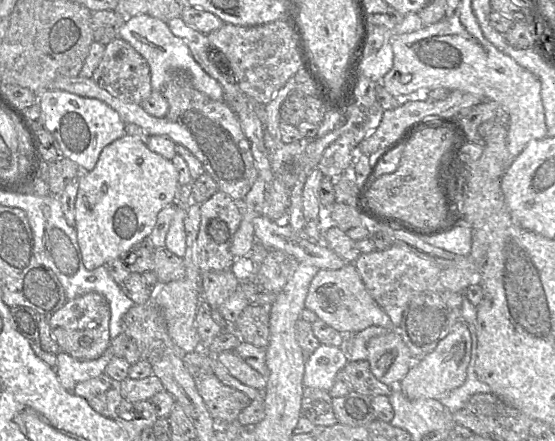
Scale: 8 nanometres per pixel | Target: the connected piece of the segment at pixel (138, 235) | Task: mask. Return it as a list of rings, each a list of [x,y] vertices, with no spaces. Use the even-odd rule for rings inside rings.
[[[126,134],[105,146],[95,167],[80,174],[75,202],[75,230],[85,268],[94,270],[106,265],[146,239],[160,211],[173,204],[178,185],[178,172],[171,160],[152,152],[139,137]]]

